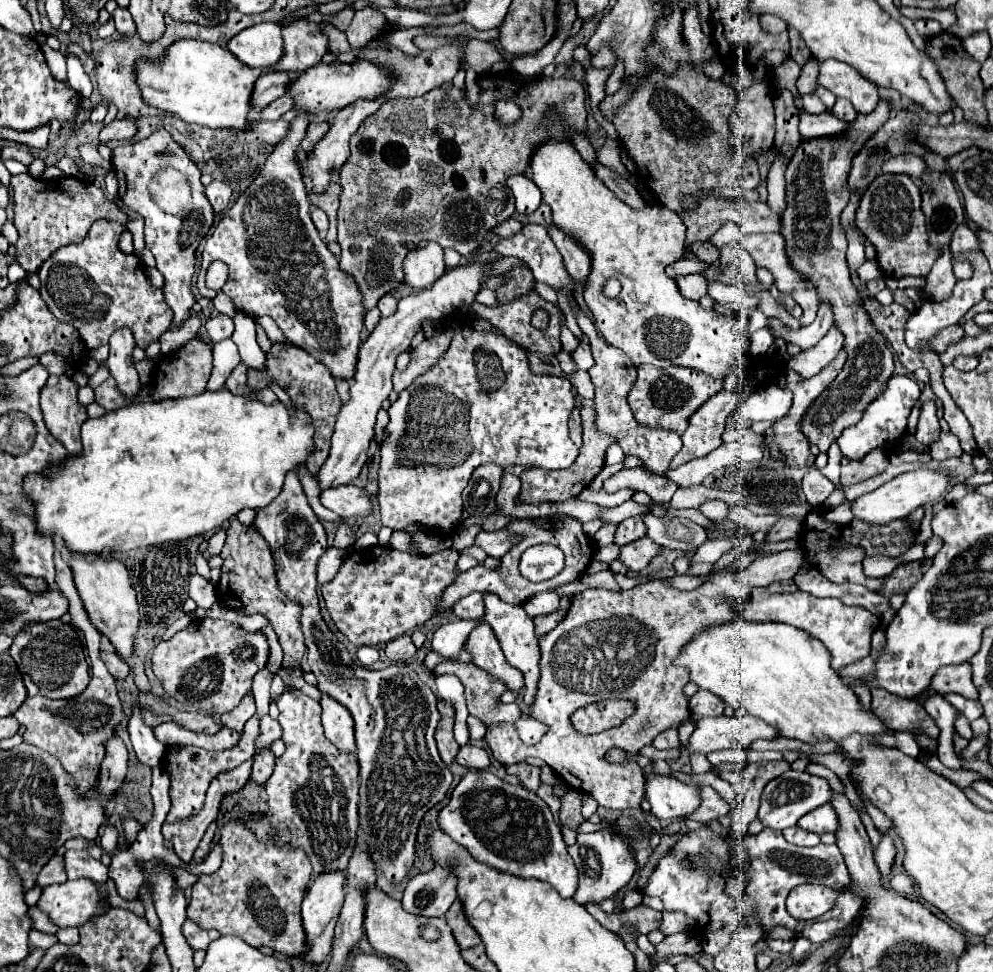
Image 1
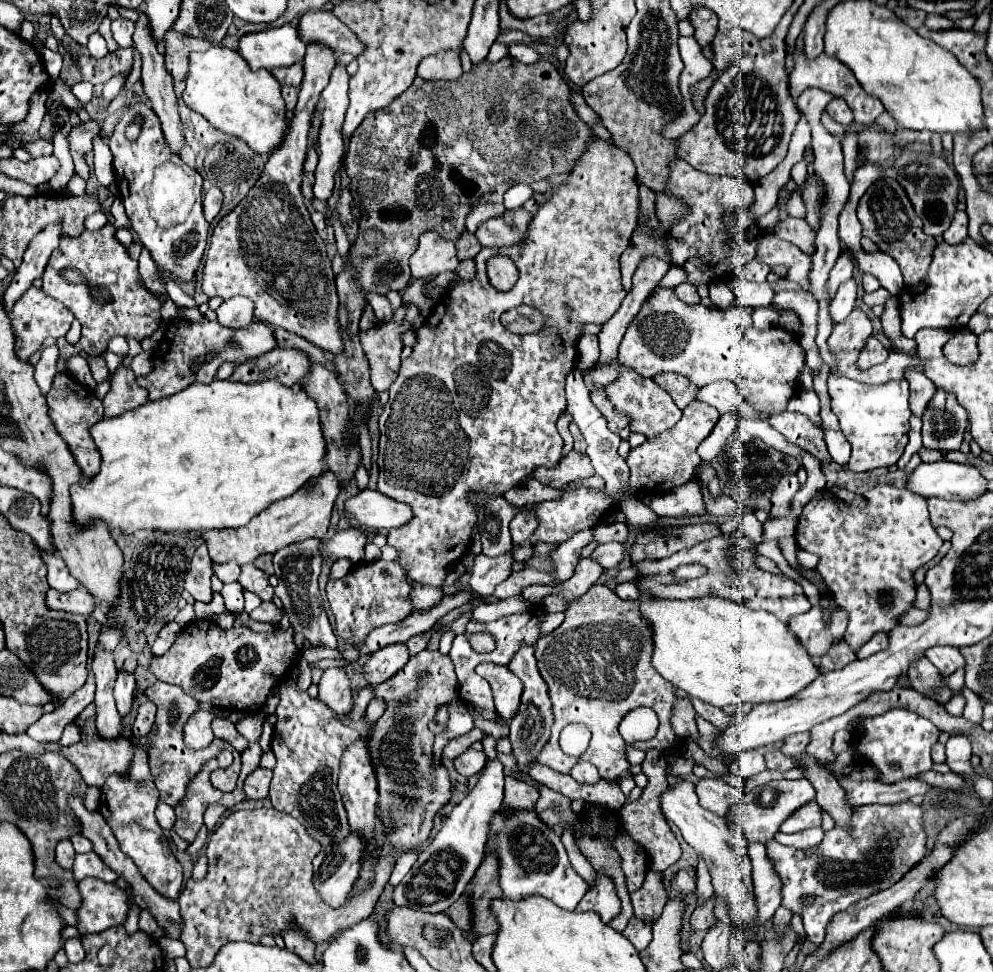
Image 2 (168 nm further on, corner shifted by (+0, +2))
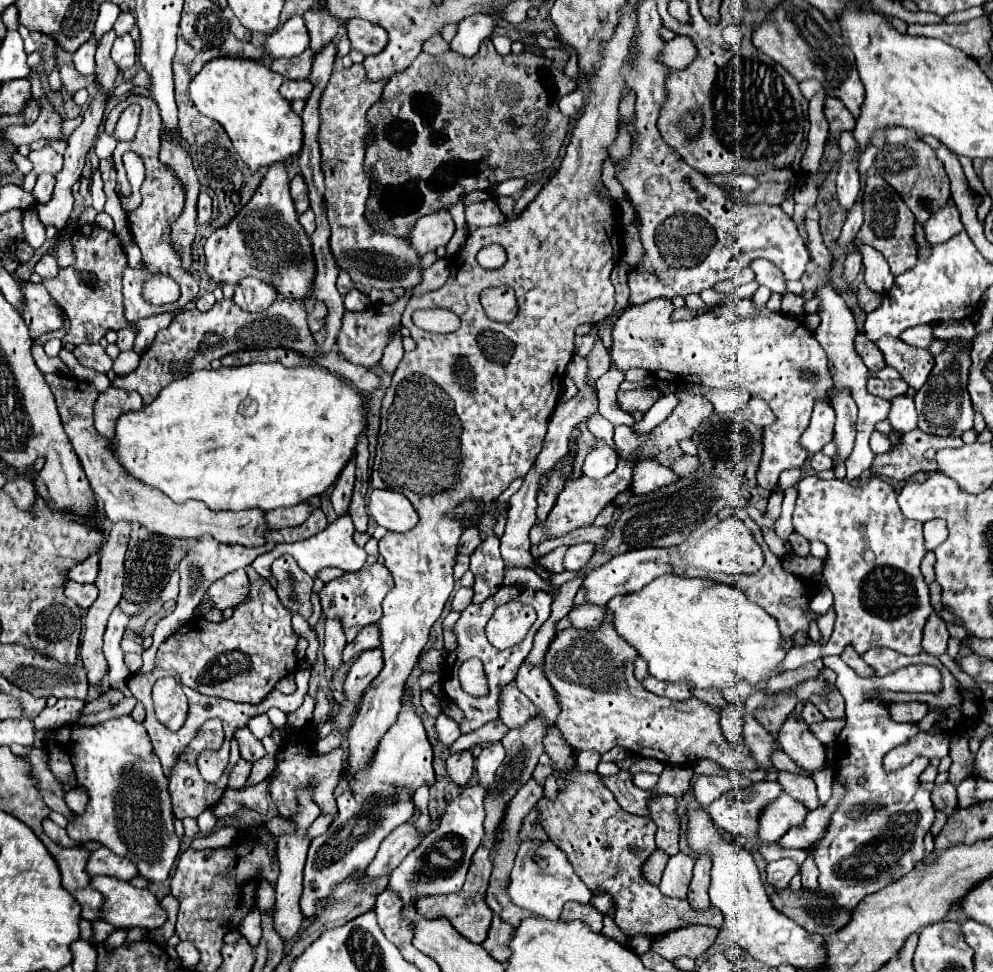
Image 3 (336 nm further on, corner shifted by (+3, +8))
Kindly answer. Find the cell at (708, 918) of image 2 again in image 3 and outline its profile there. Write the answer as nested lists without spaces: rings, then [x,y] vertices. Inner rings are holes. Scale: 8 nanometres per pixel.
[[[698,854],[694,862],[694,878],[688,888],[688,900],[694,908],[708,908],[710,898],[708,898],[708,888],[710,888],[710,866],[712,860],[708,854]]]

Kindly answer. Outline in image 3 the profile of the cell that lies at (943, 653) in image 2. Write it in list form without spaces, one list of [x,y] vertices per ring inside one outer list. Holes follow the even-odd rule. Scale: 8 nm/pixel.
[[[938,612],[930,614],[930,620],[926,622],[924,628],[924,638],[922,638],[922,648],[924,652],[932,654],[932,656],[940,656],[946,652],[946,642],[948,642],[950,634],[946,628],[946,622],[942,620],[942,616]]]

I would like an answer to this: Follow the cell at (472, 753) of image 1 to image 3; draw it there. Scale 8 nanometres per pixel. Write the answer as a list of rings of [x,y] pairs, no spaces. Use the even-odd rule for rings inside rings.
[[[466,750],[466,752],[458,752],[458,754],[452,754],[448,760],[446,760],[446,774],[450,776],[450,780],[458,786],[466,786],[474,774],[474,758],[472,758],[472,752]]]

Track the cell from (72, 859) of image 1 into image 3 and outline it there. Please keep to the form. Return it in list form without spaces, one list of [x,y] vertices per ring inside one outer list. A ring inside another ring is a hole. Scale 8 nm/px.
[[[104,846],[96,852],[92,852],[86,868],[88,868],[90,876],[114,876],[114,878],[126,880],[126,882],[138,876],[138,868],[128,858],[116,856],[114,852],[110,852]]]

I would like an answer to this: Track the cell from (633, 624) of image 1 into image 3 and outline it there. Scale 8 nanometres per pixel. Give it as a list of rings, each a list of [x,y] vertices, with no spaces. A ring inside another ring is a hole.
[[[606,612],[606,622],[598,630],[568,628],[558,632],[554,642],[550,644],[548,654],[544,658],[544,674],[550,680],[552,688],[556,690],[562,706],[556,726],[562,730],[566,742],[576,752],[596,750],[598,754],[606,754],[614,746],[620,746],[636,756],[656,758],[662,764],[696,764],[698,760],[712,760],[718,766],[732,772],[758,770],[758,764],[752,758],[750,748],[746,744],[736,746],[722,734],[718,724],[720,718],[718,708],[710,708],[710,704],[702,704],[702,700],[694,696],[684,702],[676,702],[644,690],[634,676],[632,660],[636,656],[638,652],[626,640],[618,638],[618,634],[614,632],[612,616],[608,612]]]

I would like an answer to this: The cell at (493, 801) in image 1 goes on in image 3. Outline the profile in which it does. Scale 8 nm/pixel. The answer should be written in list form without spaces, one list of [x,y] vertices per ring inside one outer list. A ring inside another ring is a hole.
[[[524,840],[520,844],[520,850],[510,874],[508,894],[516,906],[530,910],[536,916],[544,916],[548,920],[558,920],[566,902],[572,900],[578,904],[588,904],[592,898],[592,892],[586,888],[586,884],[582,884],[582,880],[568,864],[566,854],[558,846],[550,844],[550,840],[546,842]]]

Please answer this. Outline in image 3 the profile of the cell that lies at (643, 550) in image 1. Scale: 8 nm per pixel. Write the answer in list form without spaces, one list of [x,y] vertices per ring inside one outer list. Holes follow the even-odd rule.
[[[576,544],[576,546],[570,546],[566,550],[566,556],[564,556],[564,570],[578,572],[590,560],[592,554],[594,554],[594,544]]]

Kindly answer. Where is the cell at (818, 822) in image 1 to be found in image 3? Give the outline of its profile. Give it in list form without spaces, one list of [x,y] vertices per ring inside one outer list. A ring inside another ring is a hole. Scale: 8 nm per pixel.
[[[782,792],[778,800],[772,800],[770,804],[766,804],[766,808],[762,810],[762,816],[758,818],[760,840],[778,842],[792,826],[800,826],[806,814],[808,810],[798,800]]]

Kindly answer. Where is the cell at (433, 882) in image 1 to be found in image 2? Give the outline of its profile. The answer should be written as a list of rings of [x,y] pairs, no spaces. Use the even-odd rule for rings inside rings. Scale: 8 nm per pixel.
[[[499,760],[487,762],[477,786],[453,808],[443,822],[439,834],[419,854],[413,870],[395,886],[395,906],[409,906],[421,912],[445,912],[465,892],[475,870],[485,856],[485,840],[489,832],[489,820],[503,802],[503,764]]]

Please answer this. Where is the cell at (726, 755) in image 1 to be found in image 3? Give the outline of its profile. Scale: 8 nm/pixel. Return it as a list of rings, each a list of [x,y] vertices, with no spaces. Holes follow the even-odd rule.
[[[638,772],[634,774],[634,784],[640,786],[640,788],[652,788],[652,784],[658,782],[658,776],[656,774],[648,774],[648,772]]]

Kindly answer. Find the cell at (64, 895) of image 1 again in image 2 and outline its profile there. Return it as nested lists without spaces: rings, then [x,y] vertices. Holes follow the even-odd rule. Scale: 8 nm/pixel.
[[[83,878],[79,882],[79,894],[81,906],[75,914],[77,930],[81,936],[103,932],[125,922],[129,908],[129,898],[125,890],[97,878]]]

